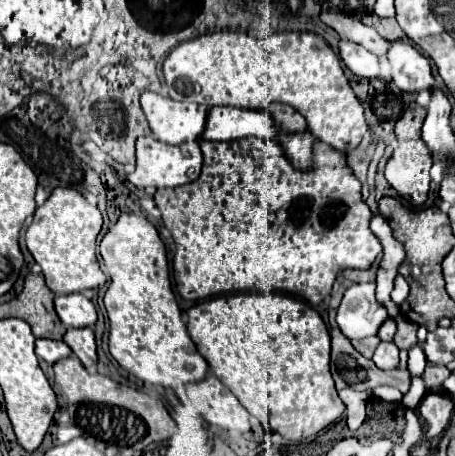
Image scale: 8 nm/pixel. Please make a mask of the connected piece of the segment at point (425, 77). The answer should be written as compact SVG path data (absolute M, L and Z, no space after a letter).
M389 41L389 51L387 51L387 61L391 65L391 75L393 81L399 89L431 89L435 85L435 79L431 75L431 63L427 57L423 57L411 43L407 41Z

